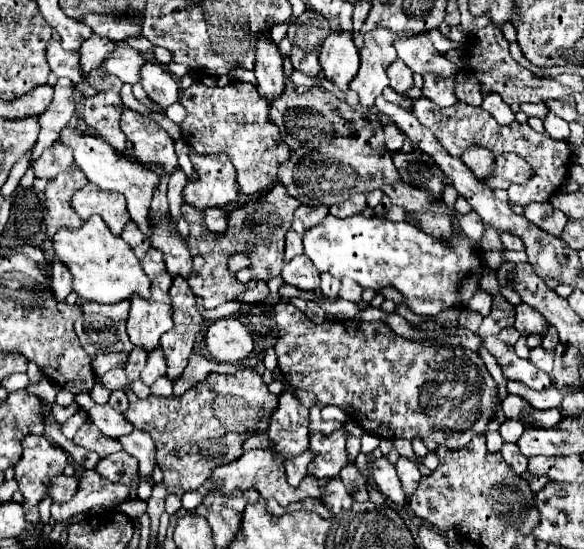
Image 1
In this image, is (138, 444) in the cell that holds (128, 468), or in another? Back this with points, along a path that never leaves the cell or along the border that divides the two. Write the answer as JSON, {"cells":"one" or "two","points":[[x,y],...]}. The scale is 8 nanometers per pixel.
{"cells":"two","points":[[123,450],[125,452],[128,452],[132,457],[136,458],[136,461],[139,465],[139,474]]}

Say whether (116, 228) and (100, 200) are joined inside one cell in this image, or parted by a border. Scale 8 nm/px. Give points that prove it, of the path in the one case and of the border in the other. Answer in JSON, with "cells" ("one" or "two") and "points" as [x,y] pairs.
{"cells":"one","points":[[111,213]]}

